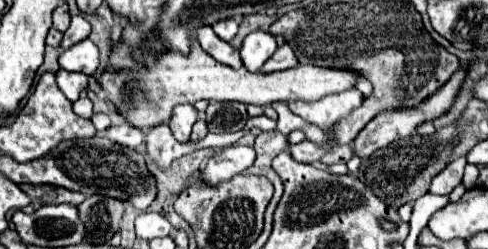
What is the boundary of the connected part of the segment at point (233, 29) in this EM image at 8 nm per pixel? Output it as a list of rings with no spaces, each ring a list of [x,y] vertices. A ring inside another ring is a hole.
[[[224,19],[224,23],[216,23],[214,33],[222,39],[222,41],[230,41],[236,33],[238,33],[238,21],[236,19]]]

